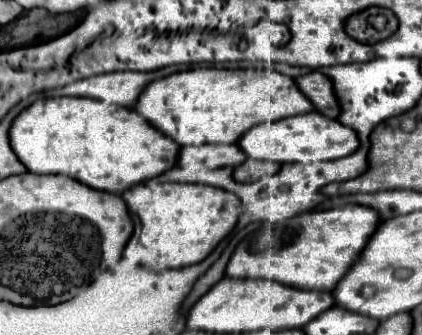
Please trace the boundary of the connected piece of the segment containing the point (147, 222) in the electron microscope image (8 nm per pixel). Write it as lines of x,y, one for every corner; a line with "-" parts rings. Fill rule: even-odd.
146,182
128,188
122,198
136,222
124,258
154,268
184,268
202,262
232,232
240,216
238,196
202,184

